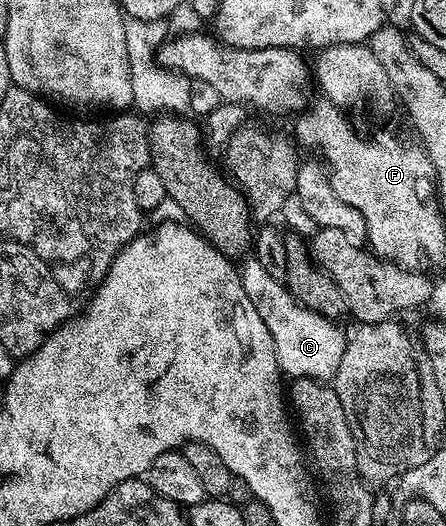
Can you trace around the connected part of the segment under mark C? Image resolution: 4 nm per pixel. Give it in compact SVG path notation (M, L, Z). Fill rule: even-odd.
M254 258L245 259L244 262L244 268L242 264L239 269L240 281L250 302L254 302L254 310L258 310L262 322L266 322L266 330L270 330L281 373L289 378L308 377L323 382L331 381L342 362L346 332L344 336L335 319L298 303L288 293L283 280L276 280L266 274L262 262Z

